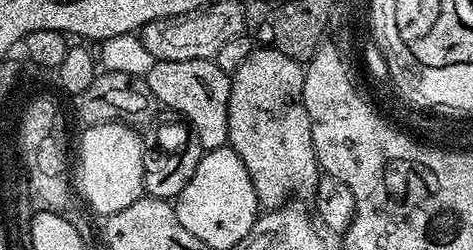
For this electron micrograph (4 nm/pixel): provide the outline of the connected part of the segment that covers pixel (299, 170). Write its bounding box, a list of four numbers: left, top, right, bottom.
[227,45,321,209]

